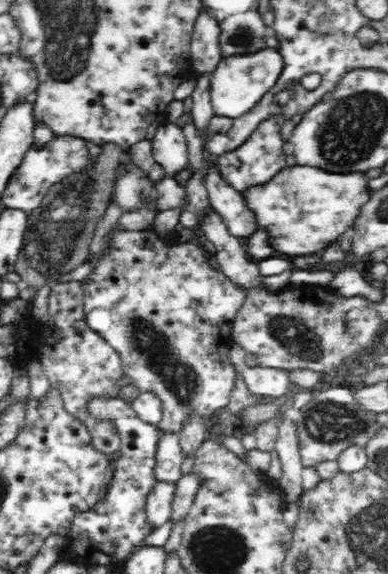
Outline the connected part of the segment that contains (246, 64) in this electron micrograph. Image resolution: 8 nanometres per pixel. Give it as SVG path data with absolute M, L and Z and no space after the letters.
M268 46L258 51L236 51L222 56L211 71L210 95L214 115L230 117L233 120L248 113L260 101L266 91L276 83L282 71L282 56L277 49Z

